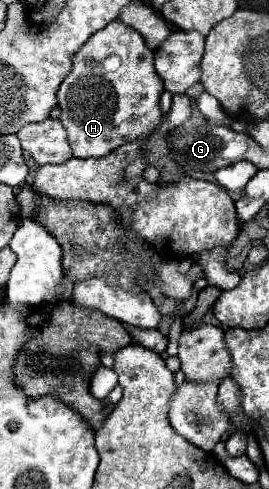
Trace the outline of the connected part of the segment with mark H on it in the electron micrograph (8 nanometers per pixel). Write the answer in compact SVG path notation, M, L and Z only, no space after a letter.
M111 21L107 27L87 39L75 53L73 69L59 87L57 99L61 123L69 133L73 157L105 157L121 145L151 135L163 121L159 97L163 81L153 67L153 51L147 49L143 37L123 25Z

